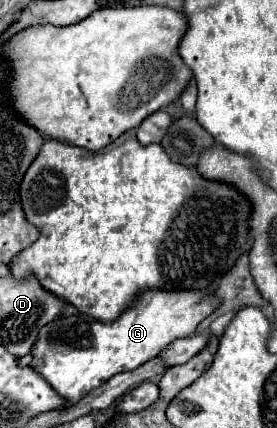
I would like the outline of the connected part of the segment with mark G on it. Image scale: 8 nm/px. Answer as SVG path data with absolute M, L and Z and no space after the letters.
M161 290L139 292L131 308L121 312L115 322L85 322L77 316L55 318L39 332L31 366L67 400L67 406L85 398L93 388L105 384L111 376L135 370L155 358L159 350L177 338L195 334L195 328L217 306L219 296L201 290Z

